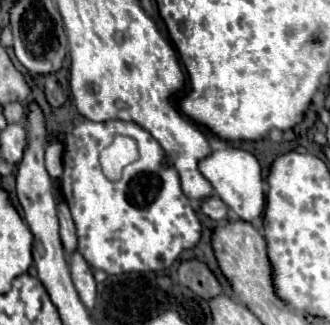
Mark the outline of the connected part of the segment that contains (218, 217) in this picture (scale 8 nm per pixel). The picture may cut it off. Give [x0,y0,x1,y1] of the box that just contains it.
[200,194,232,222]

